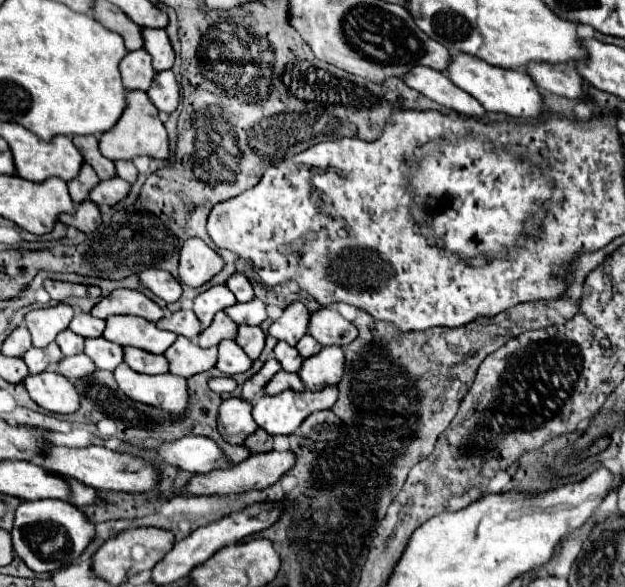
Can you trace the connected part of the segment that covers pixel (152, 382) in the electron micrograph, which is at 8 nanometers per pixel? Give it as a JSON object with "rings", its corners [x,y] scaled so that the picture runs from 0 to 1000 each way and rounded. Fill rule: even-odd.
{"rings":[[[200,618],[184,629],[184,646],[190,663],[222,687],[242,690],[270,704],[280,717],[290,717],[299,700],[302,670],[299,670],[299,646],[274,635],[261,639],[229,639],[210,632]]]}

